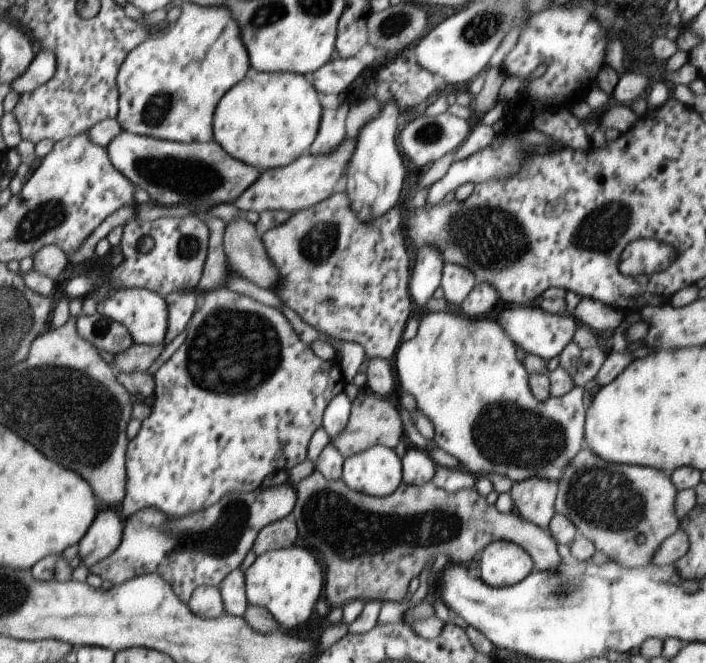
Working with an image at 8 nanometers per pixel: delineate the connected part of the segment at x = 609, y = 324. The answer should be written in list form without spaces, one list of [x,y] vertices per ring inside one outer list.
[[[583,298],[575,306],[571,314],[577,324],[585,325],[592,331],[612,331],[620,329],[623,322],[623,312],[602,302]]]

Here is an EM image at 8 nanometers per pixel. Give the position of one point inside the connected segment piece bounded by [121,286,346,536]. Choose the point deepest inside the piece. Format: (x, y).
(220, 422)

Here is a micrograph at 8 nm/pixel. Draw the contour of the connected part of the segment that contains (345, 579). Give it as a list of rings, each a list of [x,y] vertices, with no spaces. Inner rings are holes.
[[[314,470],[308,477],[301,479],[296,485],[295,489],[297,490],[297,506],[293,510],[293,515],[295,520],[297,520],[297,531],[299,534],[300,542],[307,546],[309,549],[317,550],[318,554],[321,554],[321,560],[323,564],[327,566],[327,572],[325,572],[325,599],[331,604],[331,607],[341,607],[346,604],[348,601],[355,599],[360,599],[362,602],[366,600],[378,600],[383,601],[396,601],[400,602],[405,600],[407,596],[407,584],[411,578],[415,578],[425,568],[427,560],[431,560],[433,556],[437,554],[445,554],[448,558],[448,563],[452,564],[465,564],[469,562],[475,556],[479,554],[481,550],[485,548],[490,542],[496,540],[506,540],[509,542],[517,543],[517,546],[522,547],[525,551],[528,552],[530,556],[533,557],[533,570],[535,572],[549,572],[549,568],[555,568],[561,564],[562,559],[559,558],[556,550],[556,539],[554,534],[550,529],[542,529],[541,527],[535,526],[532,522],[527,522],[525,519],[522,519],[520,515],[517,515],[514,510],[508,512],[507,514],[501,514],[500,511],[496,509],[494,505],[489,505],[485,501],[485,497],[481,497],[474,486],[468,489],[462,489],[461,491],[455,491],[454,493],[446,493],[444,490],[439,490],[433,486],[432,482],[427,482],[423,488],[416,486],[409,486],[408,484],[401,484],[397,486],[396,490],[393,490],[393,493],[385,497],[372,497],[357,491],[354,491],[352,488],[345,486],[345,483],[342,479],[339,480],[329,480],[321,474],[321,472]]]

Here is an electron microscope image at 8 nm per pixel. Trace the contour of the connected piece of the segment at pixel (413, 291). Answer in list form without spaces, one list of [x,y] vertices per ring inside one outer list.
[[[421,246],[417,248],[415,263],[413,264],[412,280],[409,294],[413,302],[423,308],[433,296],[435,288],[440,286],[440,276],[443,256],[435,246]]]

